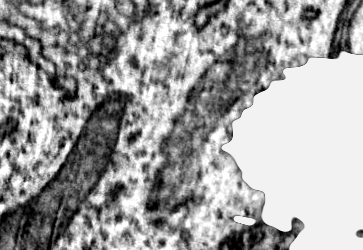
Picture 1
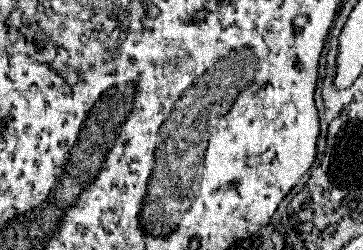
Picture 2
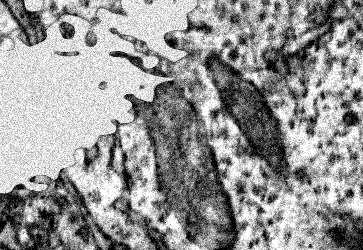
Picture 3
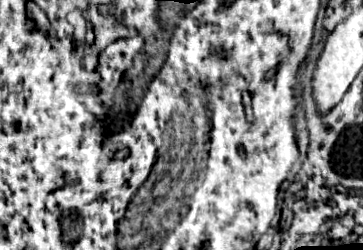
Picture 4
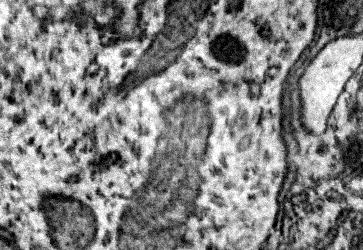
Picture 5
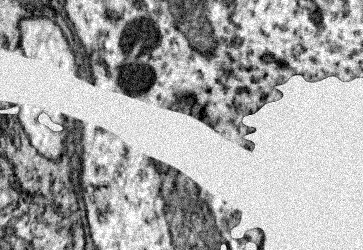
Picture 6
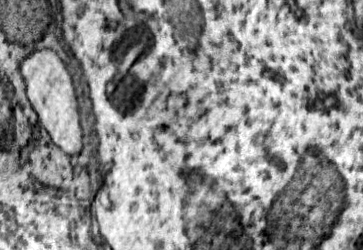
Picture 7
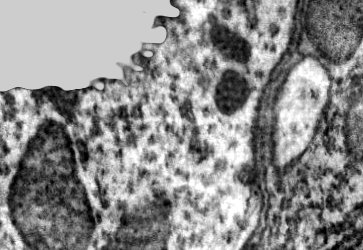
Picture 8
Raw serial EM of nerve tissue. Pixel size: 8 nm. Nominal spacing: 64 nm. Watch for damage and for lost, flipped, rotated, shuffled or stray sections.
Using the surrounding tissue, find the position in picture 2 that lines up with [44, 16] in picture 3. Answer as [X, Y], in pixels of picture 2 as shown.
[318, 16]

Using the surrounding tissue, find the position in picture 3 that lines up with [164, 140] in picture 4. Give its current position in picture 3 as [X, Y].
[205, 139]

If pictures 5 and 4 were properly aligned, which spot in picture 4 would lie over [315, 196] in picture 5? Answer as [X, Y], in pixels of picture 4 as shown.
[310, 191]

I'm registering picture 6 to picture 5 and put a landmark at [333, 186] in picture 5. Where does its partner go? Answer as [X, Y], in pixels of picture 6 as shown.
[29, 203]

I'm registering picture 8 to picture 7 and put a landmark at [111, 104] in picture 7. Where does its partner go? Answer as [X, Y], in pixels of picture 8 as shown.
[246, 104]

